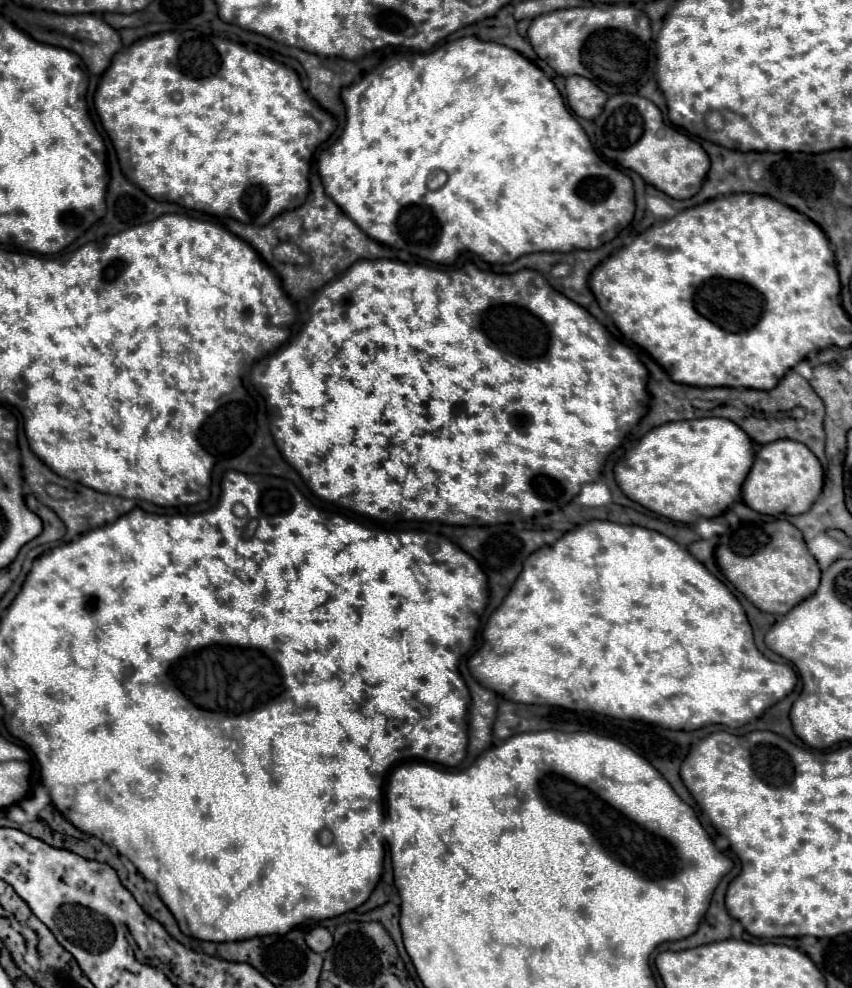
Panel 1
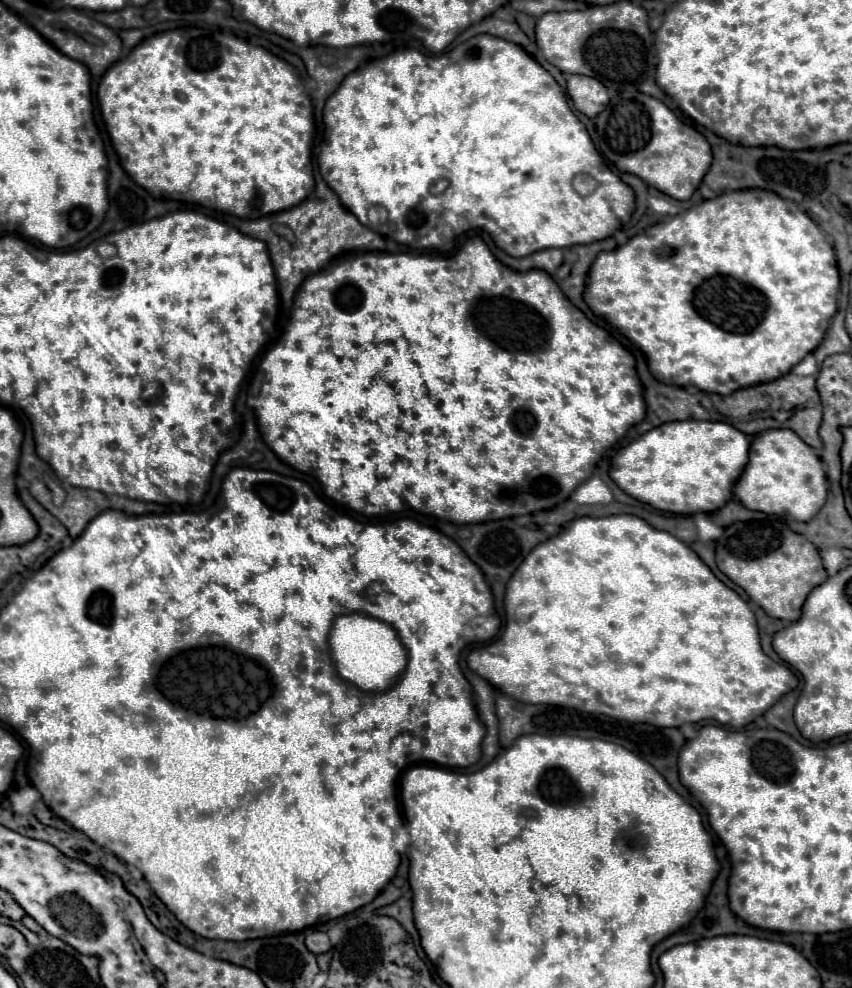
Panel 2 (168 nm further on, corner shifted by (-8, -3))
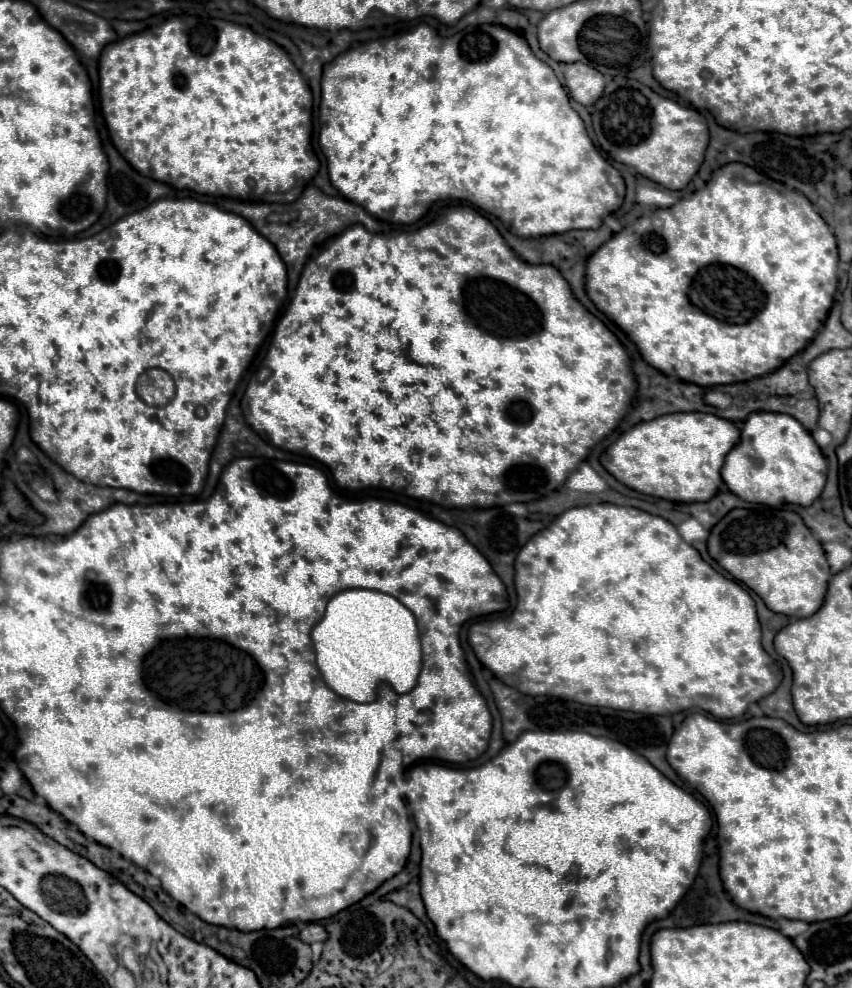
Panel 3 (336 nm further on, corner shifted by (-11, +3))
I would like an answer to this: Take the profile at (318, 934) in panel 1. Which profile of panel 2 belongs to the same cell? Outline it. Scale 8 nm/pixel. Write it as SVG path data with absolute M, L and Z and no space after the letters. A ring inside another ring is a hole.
M311 930L307 936L305 936L305 946L313 952L313 954L321 954L321 952L327 952L331 948L331 942L329 942L329 936L321 930Z

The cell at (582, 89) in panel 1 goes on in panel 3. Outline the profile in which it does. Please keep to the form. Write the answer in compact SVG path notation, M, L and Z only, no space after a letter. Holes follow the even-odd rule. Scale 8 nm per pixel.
M568 64L564 72L569 95L582 106L592 106L604 92L604 76L588 64Z

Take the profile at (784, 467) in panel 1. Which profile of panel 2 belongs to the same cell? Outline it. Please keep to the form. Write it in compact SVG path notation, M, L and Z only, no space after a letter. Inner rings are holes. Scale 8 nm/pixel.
M771 428L753 436L749 448L749 462L743 474L735 480L733 492L749 510L765 514L791 516L795 520L811 520L827 498L827 480L821 462L811 446L807 446L793 430Z

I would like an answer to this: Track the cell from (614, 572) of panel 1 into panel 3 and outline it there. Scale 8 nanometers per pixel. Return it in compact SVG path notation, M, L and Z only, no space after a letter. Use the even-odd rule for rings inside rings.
M592 504L592 506L570 508L564 514L560 514L548 528L544 528L542 532L534 534L528 540L522 552L518 552L514 568L516 568L514 584L518 588L518 604L514 612L509 616L481 620L478 624L472 624L468 632L468 642L476 658L486 668L490 668L496 678L500 678L504 684L516 688L522 694L554 696L554 698L574 700L588 706L606 706L614 710L630 710L638 714L656 714L656 716L678 714L688 708L700 708L712 714L714 718L730 720L742 716L750 704L760 702L762 698L772 694L784 678L780 662L770 658L762 648L760 622L756 616L756 604L752 596L738 582L724 578L708 562L704 562L698 550L678 534L676 526L660 516L648 514L638 508L616 506L616 504Z

